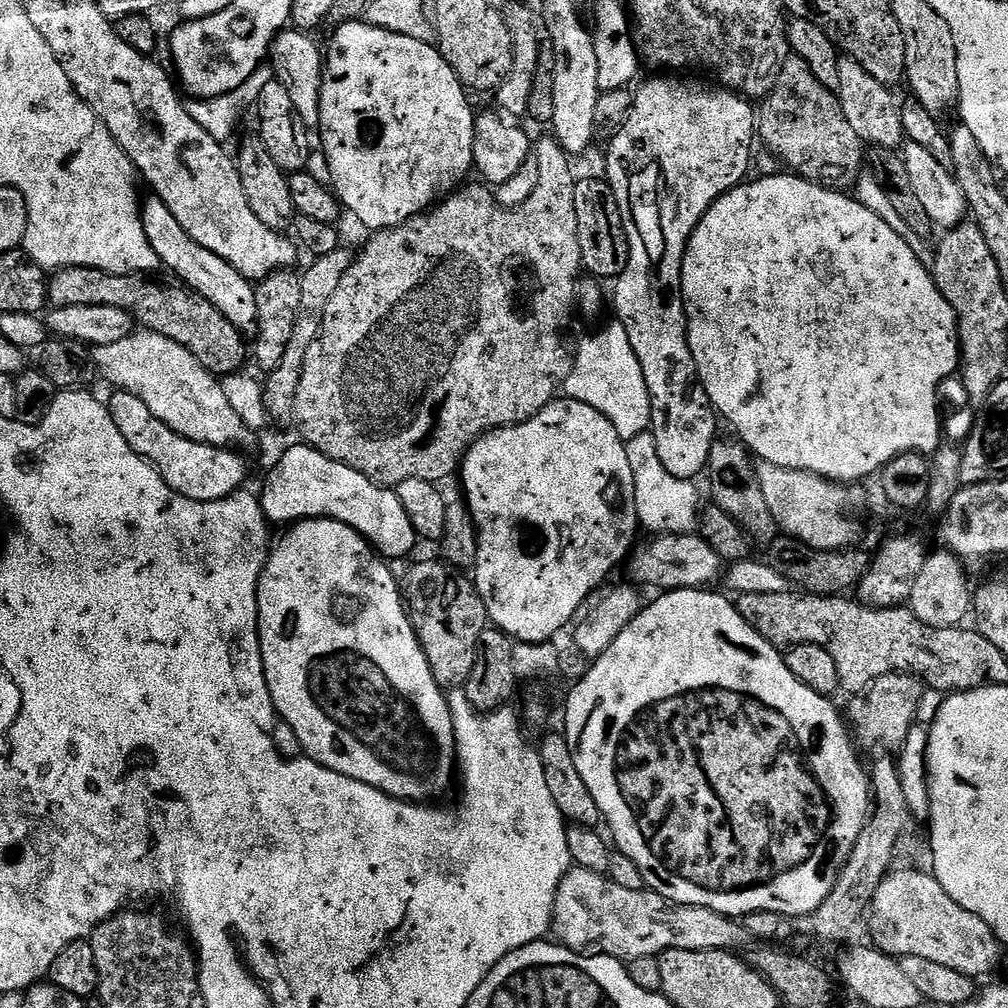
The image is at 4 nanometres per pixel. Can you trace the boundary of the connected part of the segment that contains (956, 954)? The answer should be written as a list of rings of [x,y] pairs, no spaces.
[[[889,871],[877,883],[870,905],[870,924],[878,935],[884,939],[883,951],[895,954],[900,958],[918,956],[923,960],[938,962],[938,966],[946,966],[950,970],[958,970],[969,978],[977,978],[988,972],[1000,960],[1002,941],[993,932],[992,927],[978,914],[966,910],[936,880],[935,875],[927,871]]]

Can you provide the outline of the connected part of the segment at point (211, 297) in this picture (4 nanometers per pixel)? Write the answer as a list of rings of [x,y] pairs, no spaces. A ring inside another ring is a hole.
[[[158,198],[144,200],[142,204],[142,219],[144,221],[144,233],[150,242],[150,246],[158,254],[161,265],[172,272],[177,272],[181,276],[183,283],[189,289],[195,291],[198,296],[205,296],[214,307],[220,305],[220,298],[224,296],[234,296],[234,270],[224,266],[224,261],[218,262],[218,258],[212,258],[212,252],[206,254],[206,249],[198,250],[198,243],[190,244],[184,236],[182,230],[178,230],[178,221],[170,218],[172,211],[166,207]]]

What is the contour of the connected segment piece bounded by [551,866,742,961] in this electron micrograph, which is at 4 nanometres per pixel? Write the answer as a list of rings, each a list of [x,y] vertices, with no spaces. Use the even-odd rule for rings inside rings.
[[[573,867],[556,891],[556,910],[551,931],[566,948],[579,949],[580,944],[597,944],[601,953],[636,960],[639,956],[659,957],[668,948],[735,949],[742,928],[735,919],[709,908],[673,904],[647,887],[627,888],[602,873]]]

